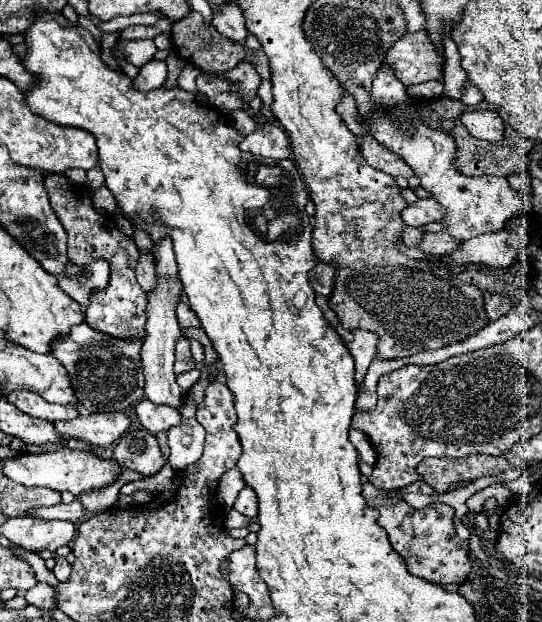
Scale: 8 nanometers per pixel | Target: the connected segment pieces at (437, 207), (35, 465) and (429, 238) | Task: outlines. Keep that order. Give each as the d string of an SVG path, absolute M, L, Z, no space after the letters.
M425 198L425 200L417 200L415 204L409 204L403 210L403 222L407 226L421 230L429 222L443 220L445 214L447 214L447 210L435 198Z
M67 448L55 450L55 452L41 452L41 454L27 452L21 456L1 460L1 466L3 466L3 472L7 478L11 478L13 482L19 482L27 488L43 486L43 488L51 488L57 492L67 490L73 496L79 496L81 492L87 492L87 490L99 490L99 488L113 484L123 470L113 460L101 460L99 456L83 456L83 452L67 452Z
M427 232L421 240L421 250L425 252L431 252L431 254L437 254L437 256L443 256L443 254L451 254L455 252L463 242L461 240L455 240L453 236L449 236L447 232L439 232L439 234L431 234Z

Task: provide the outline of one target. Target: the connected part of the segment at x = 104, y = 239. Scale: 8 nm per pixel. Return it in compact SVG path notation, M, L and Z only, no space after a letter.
M45 174L43 186L49 194L51 208L69 234L69 260L81 268L87 268L95 260L109 262L109 284L103 290L91 294L91 304L85 310L85 322L101 334L109 334L121 340L143 340L147 322L147 294L139 288L135 278L135 266L139 262L139 250L131 238L115 228L111 216L97 212L89 198L89 188L69 182L65 176Z

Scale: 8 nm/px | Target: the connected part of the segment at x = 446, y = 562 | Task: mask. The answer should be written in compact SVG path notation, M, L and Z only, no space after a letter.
M391 498L367 500L367 504L379 510L379 526L387 530L395 552L415 564L415 570L409 568L411 574L435 584L463 584L467 580L471 572L469 544L461 540L455 532L453 526L455 508L441 502L433 502L417 510L411 508L405 500L391 500Z

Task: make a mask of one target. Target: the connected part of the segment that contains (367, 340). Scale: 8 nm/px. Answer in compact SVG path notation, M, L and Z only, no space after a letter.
M355 330L353 332L353 342L349 344L349 350L355 358L355 384L361 388L363 378L367 374L367 368L371 360L377 356L377 334L367 332L367 330Z

